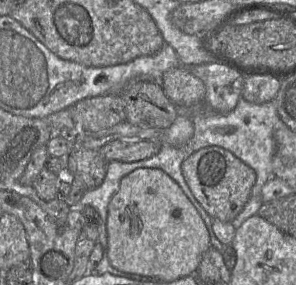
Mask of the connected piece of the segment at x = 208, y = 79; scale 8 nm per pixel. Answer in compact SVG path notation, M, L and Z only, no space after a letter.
M217 61L184 67L205 84L206 106L218 113L234 110L242 97L245 76Z

